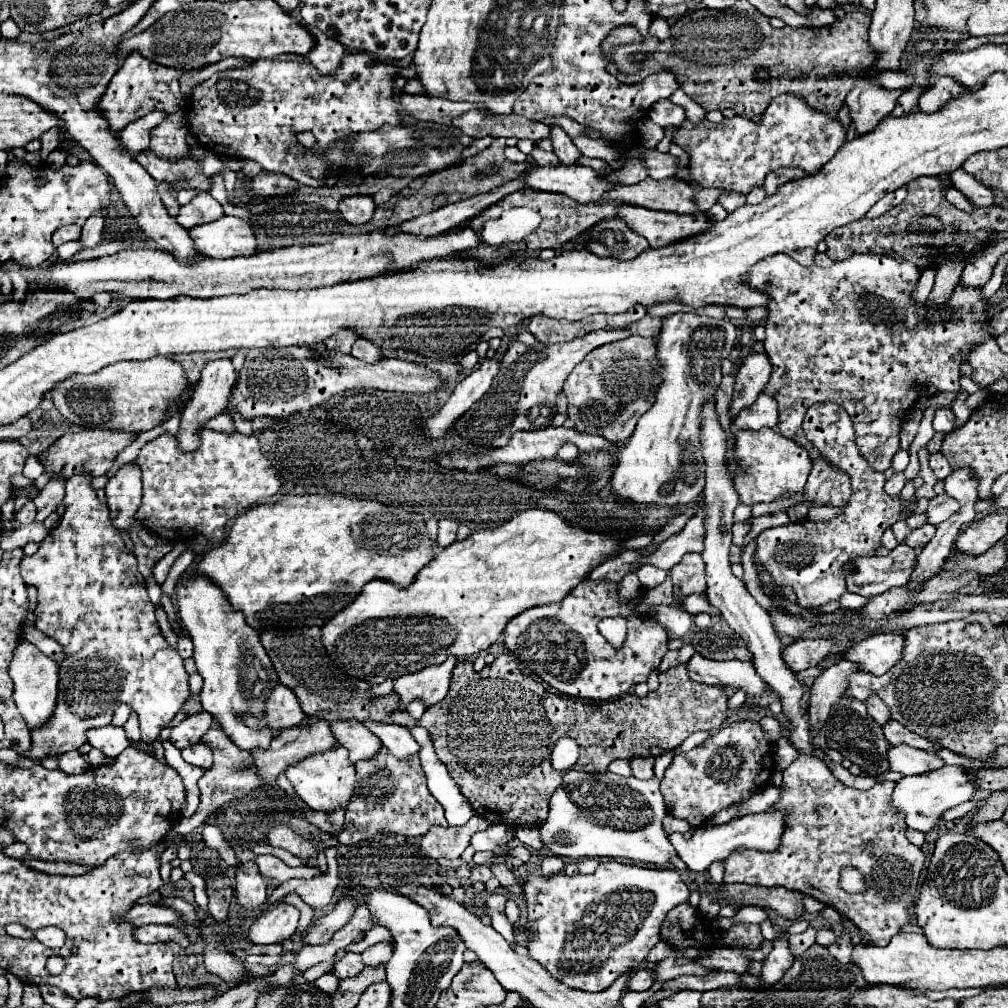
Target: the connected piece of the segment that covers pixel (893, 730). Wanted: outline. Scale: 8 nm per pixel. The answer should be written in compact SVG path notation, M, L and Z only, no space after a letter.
M887 720L883 724L883 734L885 734L887 742L891 742L891 744L907 744L907 746L913 746L913 748L919 748L919 750L927 750L927 752L935 752L937 750L933 746L933 742L927 742L927 738L911 734L905 726L901 726L895 720Z

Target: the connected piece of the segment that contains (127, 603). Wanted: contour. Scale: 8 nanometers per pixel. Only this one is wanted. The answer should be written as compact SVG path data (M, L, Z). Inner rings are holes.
M75 474L67 480L67 492L63 498L65 514L59 520L59 526L45 536L33 556L23 556L21 560L23 582L33 584L39 590L35 628L45 636L55 638L63 646L83 646L79 652L69 654L61 664L59 698L51 722L31 732L31 750L25 756L35 760L43 760L47 756L63 754L83 746L87 742L87 730L111 724L119 702L129 704L137 712L141 739L151 744L159 738L161 728L165 728L175 718L189 696L183 658L161 634L155 620L155 606L147 596L147 588L143 584L145 580L137 570L137 558L127 550L123 538L111 526L107 504L99 502L91 480L91 474Z

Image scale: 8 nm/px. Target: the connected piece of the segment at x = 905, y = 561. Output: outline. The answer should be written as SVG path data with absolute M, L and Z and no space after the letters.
M899 544L887 556L857 558L853 562L853 572L847 576L847 590L871 598L889 588L905 586L915 566L915 550L907 544Z

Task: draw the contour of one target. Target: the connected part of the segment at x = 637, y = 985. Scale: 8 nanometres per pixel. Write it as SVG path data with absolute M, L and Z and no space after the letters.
M643 968L643 970L637 970L631 978L631 982L628 982L627 988L631 991L644 991L648 990L655 982L655 972L651 968Z

